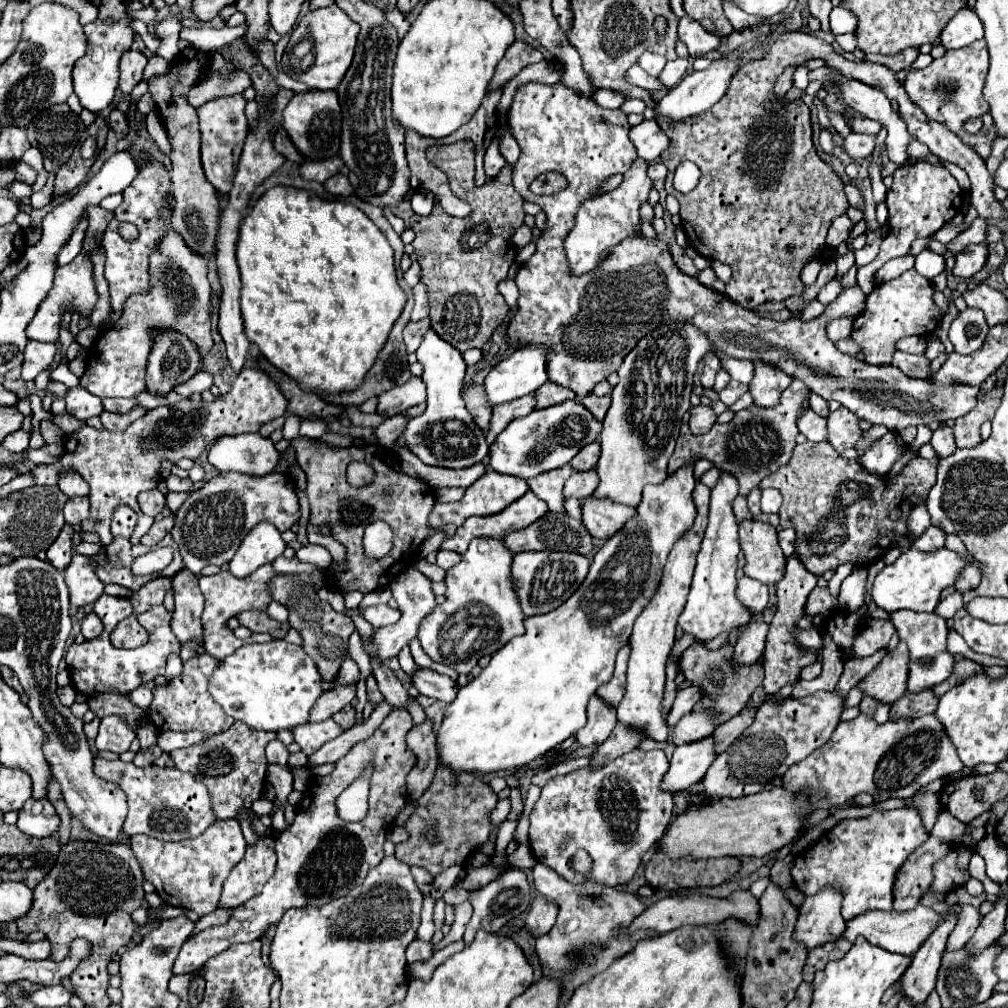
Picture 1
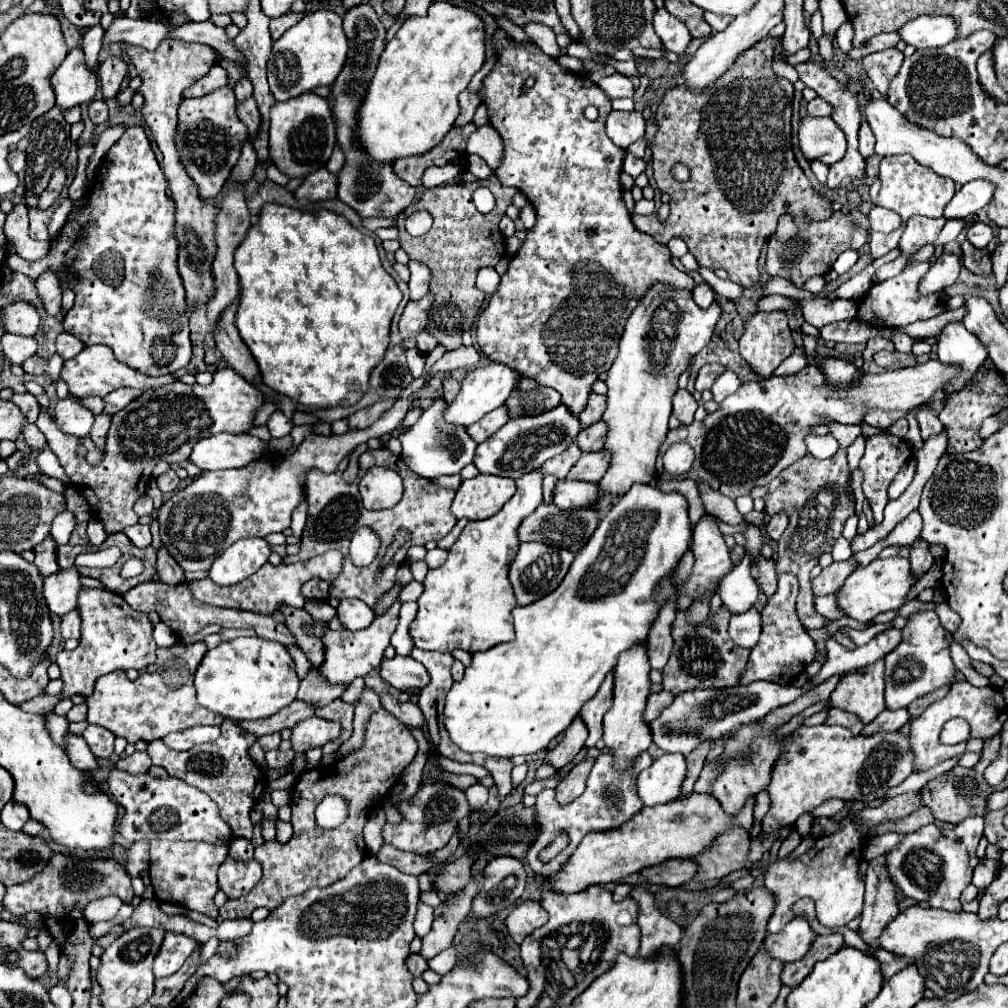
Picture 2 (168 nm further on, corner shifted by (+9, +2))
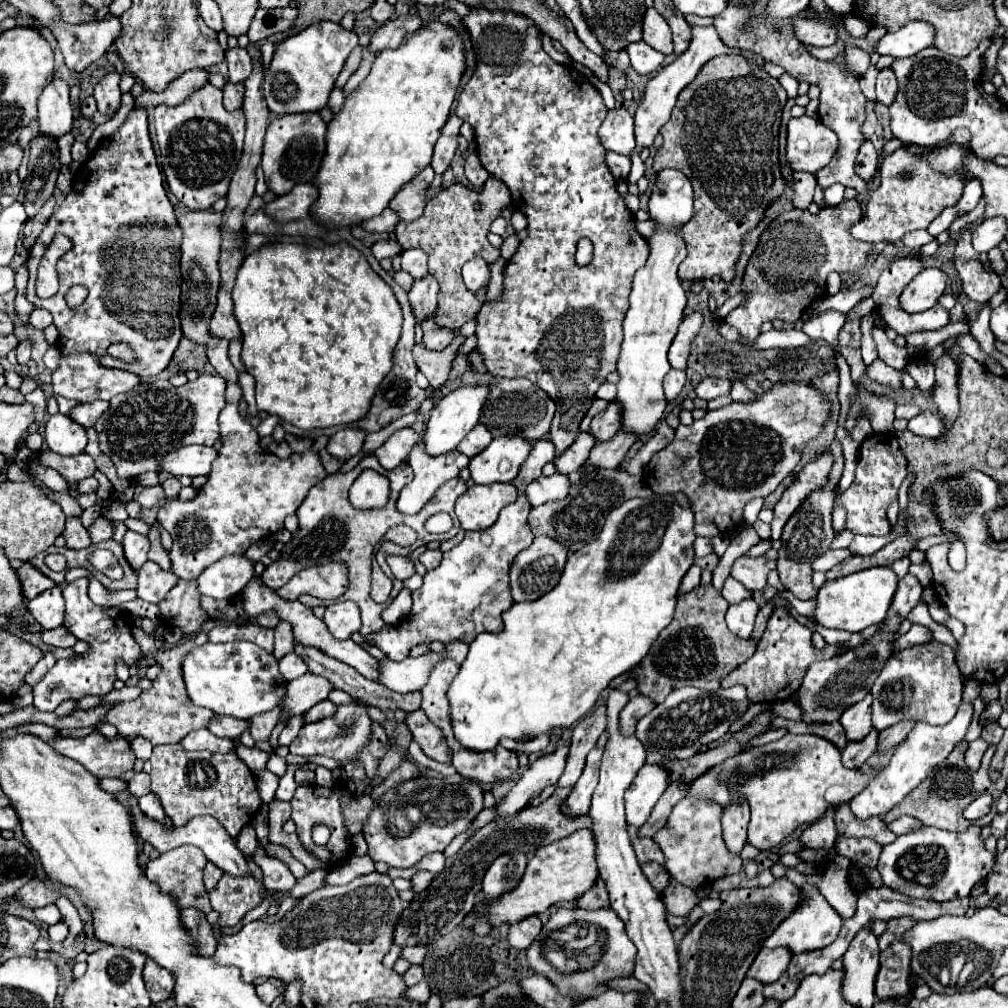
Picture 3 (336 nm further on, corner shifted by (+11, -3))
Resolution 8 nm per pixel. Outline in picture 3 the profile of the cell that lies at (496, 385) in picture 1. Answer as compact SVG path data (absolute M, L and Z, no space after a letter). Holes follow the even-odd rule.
M472 384L472 386L460 386L446 394L430 414L430 420L426 424L426 452L432 456L444 454L454 450L460 440L472 430L472 426L480 420L482 404L486 404L486 398L490 394L490 384Z

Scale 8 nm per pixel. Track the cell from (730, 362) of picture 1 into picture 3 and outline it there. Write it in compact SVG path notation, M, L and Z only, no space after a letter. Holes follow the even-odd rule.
M662 170L650 194L650 218L658 222L658 230L648 238L650 256L648 262L634 274L634 286L630 292L630 308L624 318L624 342L618 358L618 396L616 402L622 414L622 430L636 434L644 440L652 434L656 424L664 418L666 396L662 388L664 376L672 370L668 362L670 344L684 320L686 290L678 278L678 266L686 258L684 240L678 236L678 228L694 214L692 208L692 184L680 170Z

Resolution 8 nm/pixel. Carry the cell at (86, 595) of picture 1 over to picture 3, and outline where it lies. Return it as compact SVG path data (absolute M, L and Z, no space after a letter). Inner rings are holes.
M54 586L42 594L38 594L34 600L28 602L26 606L30 614L38 620L38 624L44 630L56 628L64 622L64 598L62 598L62 588Z

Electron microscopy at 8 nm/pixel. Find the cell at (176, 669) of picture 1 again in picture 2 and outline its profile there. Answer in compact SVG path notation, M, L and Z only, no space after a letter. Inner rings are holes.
M162 621L158 625L154 625L154 641L158 647L170 647L176 643L176 635L172 629L168 629L168 625L164 625Z

